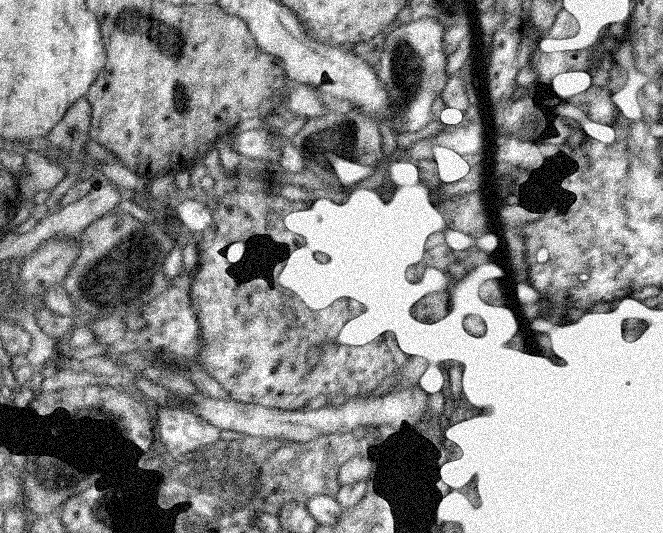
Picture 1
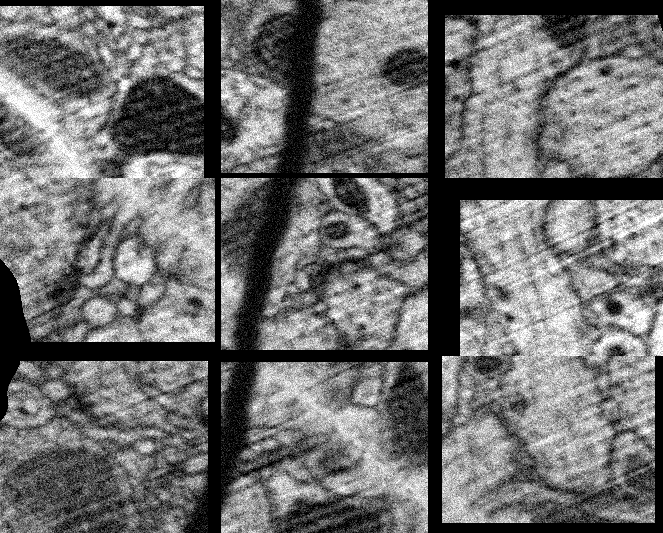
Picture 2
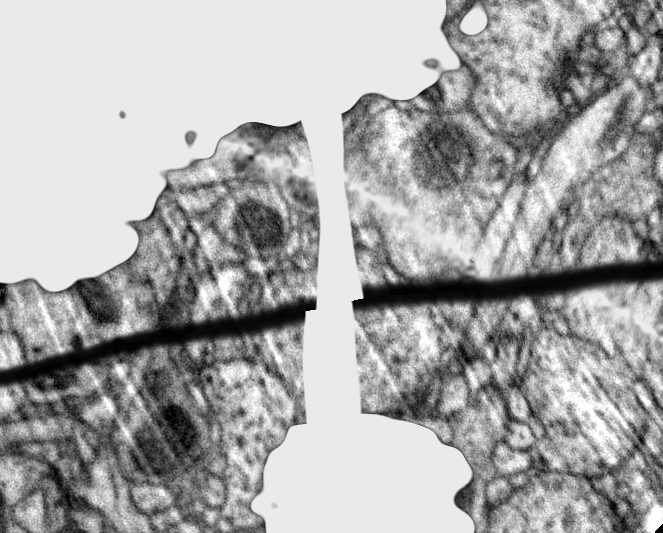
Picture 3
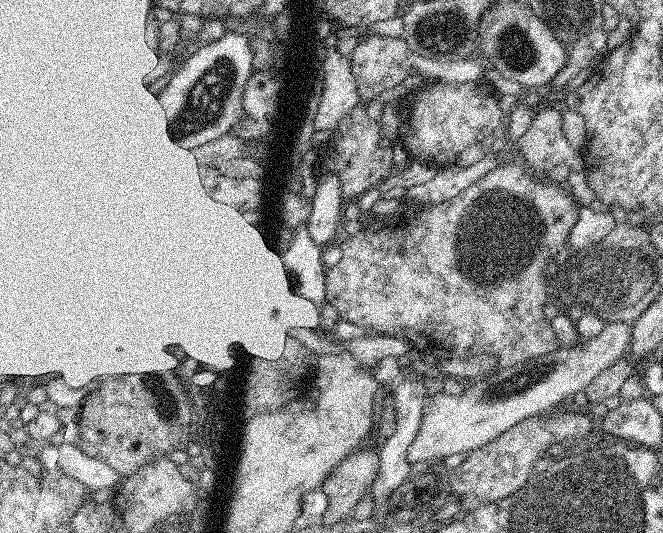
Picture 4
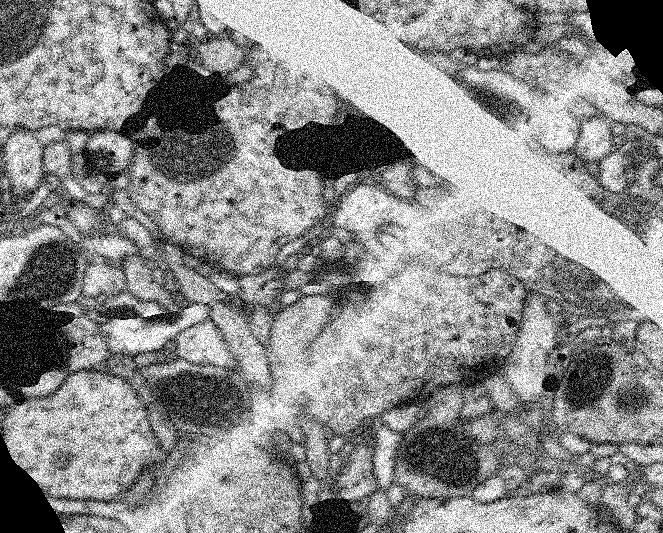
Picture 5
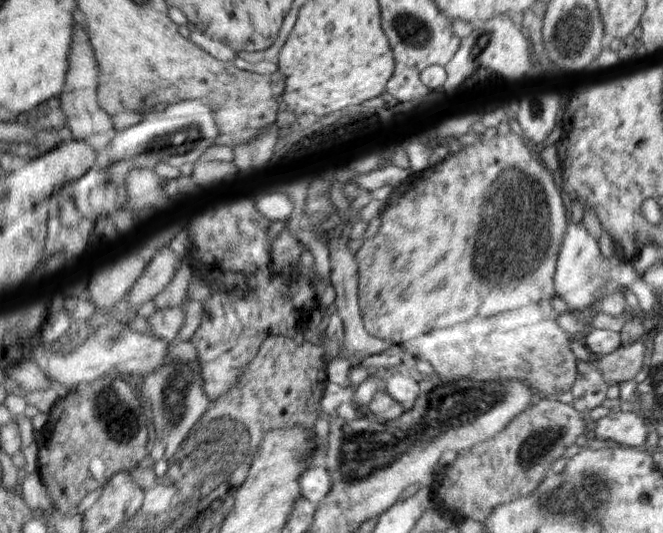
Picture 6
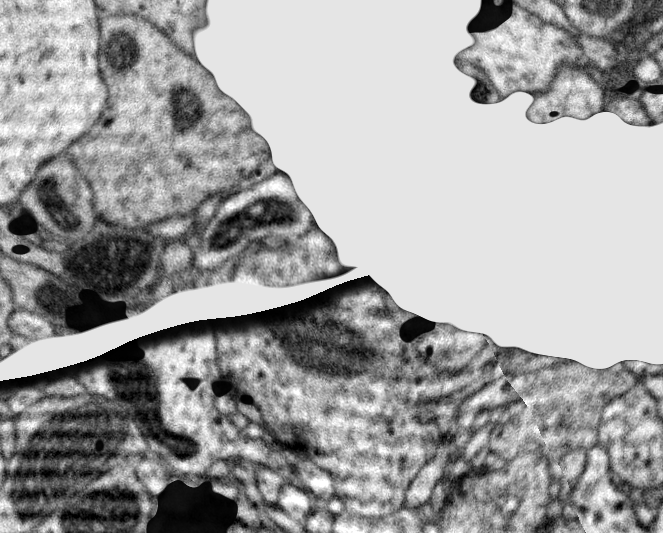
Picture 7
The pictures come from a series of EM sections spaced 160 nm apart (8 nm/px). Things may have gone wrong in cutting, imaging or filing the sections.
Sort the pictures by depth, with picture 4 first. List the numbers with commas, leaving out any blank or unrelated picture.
4, 6, 5, 1, 3, 7, 2

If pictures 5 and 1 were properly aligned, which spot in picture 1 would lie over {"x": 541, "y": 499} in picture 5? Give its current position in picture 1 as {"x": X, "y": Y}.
{"x": 33, "y": 328}

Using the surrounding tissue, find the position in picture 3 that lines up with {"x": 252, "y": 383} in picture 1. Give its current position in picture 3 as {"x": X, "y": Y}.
{"x": 386, "y": 397}

